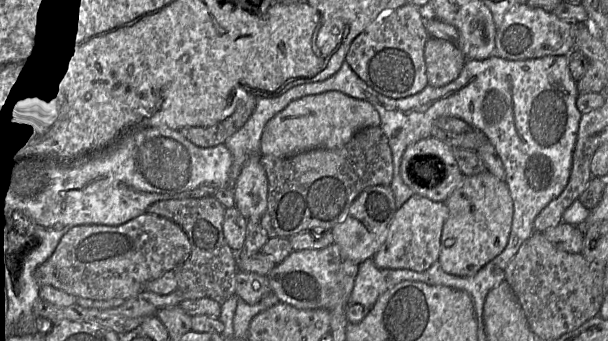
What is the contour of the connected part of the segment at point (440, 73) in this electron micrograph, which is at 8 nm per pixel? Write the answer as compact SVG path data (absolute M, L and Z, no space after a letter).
M435 38L427 40L424 59L428 85L435 88L454 81L467 62L456 43Z

